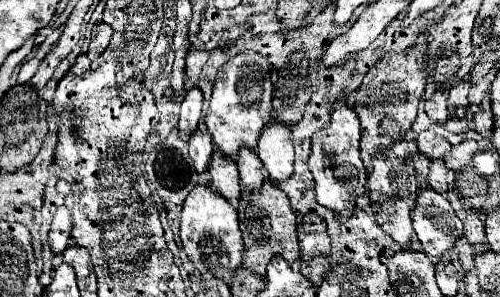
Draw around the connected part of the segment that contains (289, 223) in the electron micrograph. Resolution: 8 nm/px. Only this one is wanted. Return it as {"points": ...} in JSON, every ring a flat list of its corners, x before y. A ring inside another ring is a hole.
{"points":[[265,181,259,193,243,191,237,211,239,211,243,241,245,241,245,257,243,257,245,269,265,277,265,269,273,257,283,257,287,263,295,263,301,259,301,251,297,243,297,217,289,205,287,195,279,187]]}

